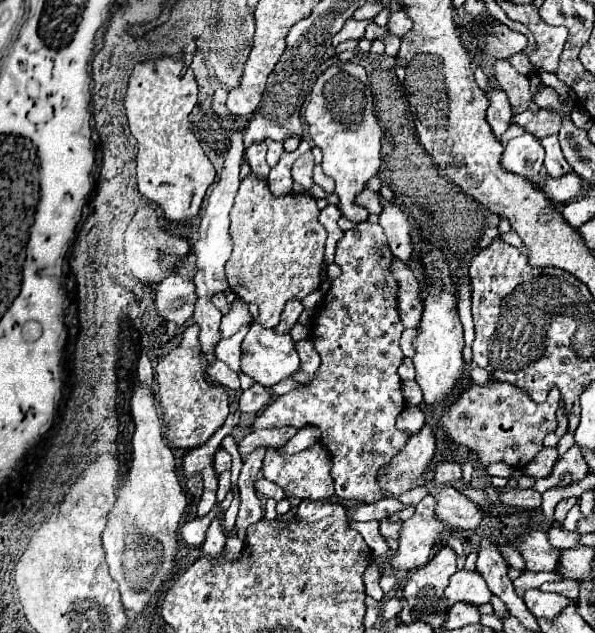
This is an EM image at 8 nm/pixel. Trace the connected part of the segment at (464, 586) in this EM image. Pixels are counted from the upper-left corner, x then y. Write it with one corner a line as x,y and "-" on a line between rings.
462,569
450,577
450,585
446,587
446,597
448,597
450,605
454,605
456,601
484,605
490,601
492,593
490,593
486,581
482,581
482,575
478,571

